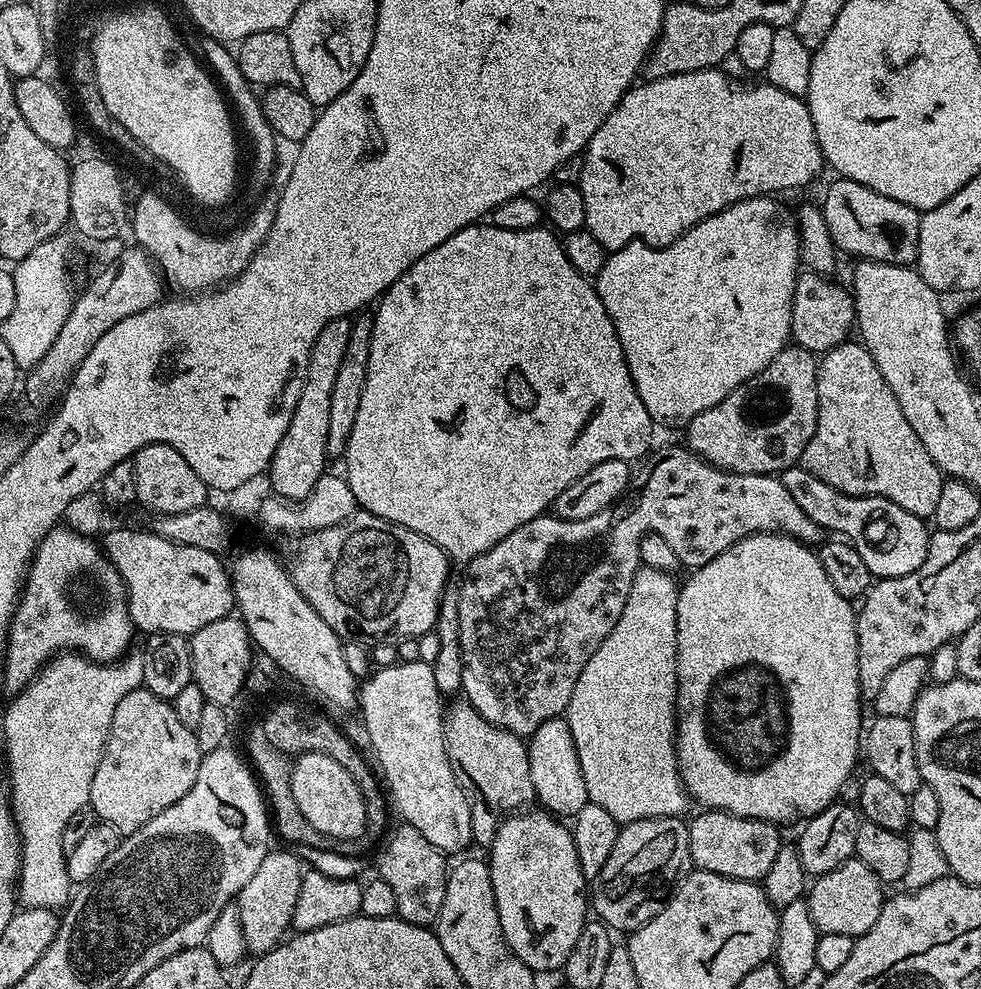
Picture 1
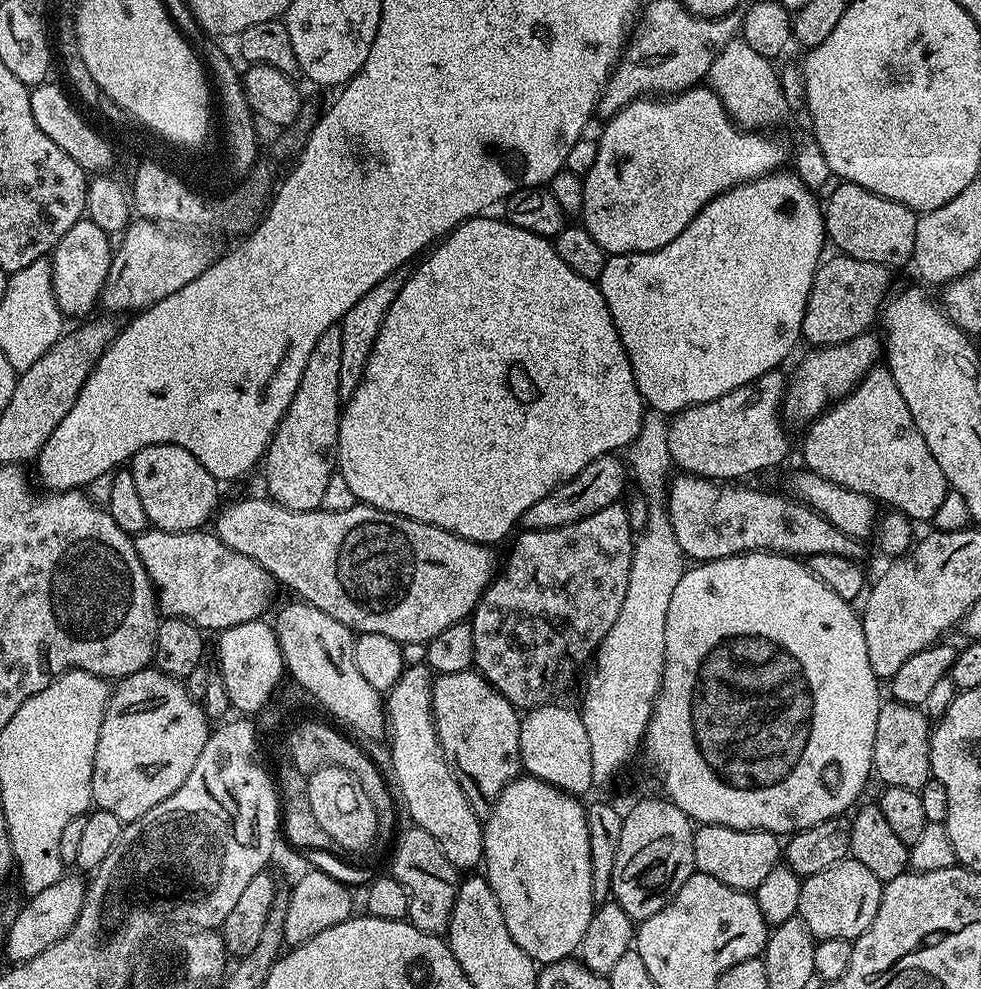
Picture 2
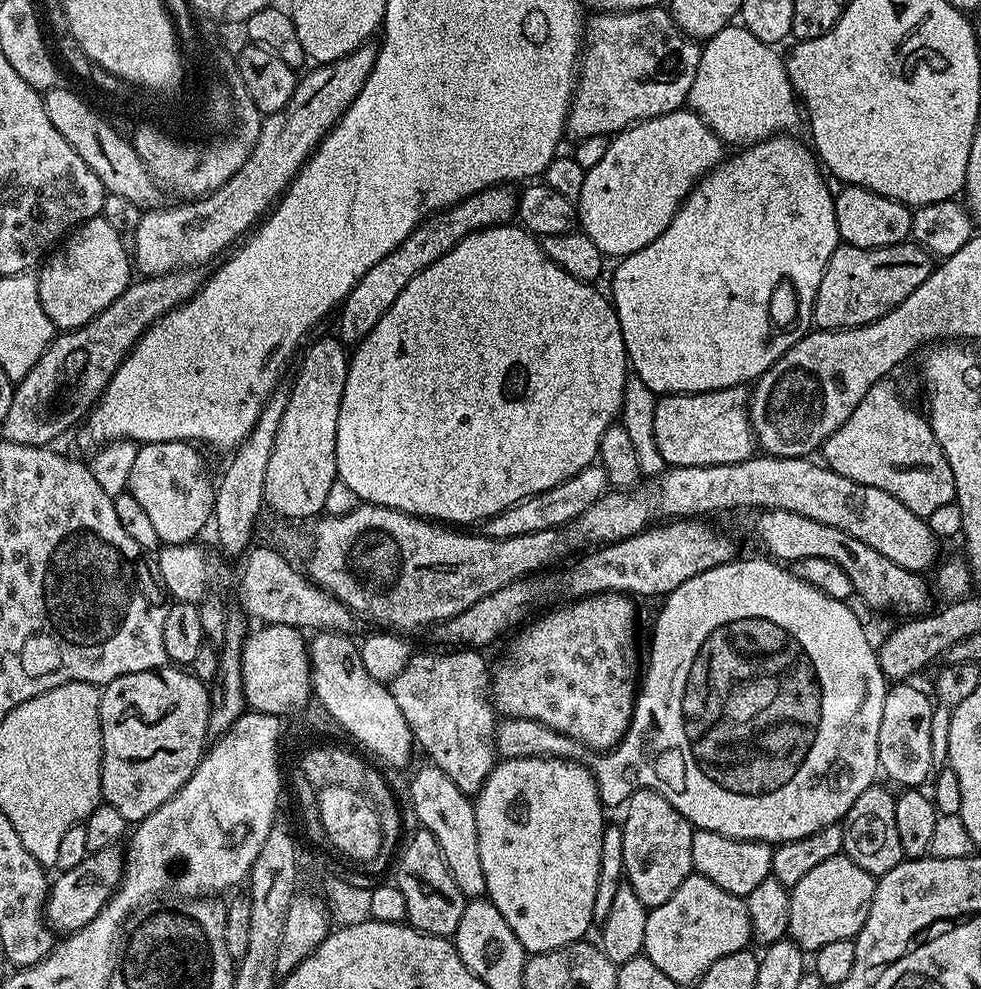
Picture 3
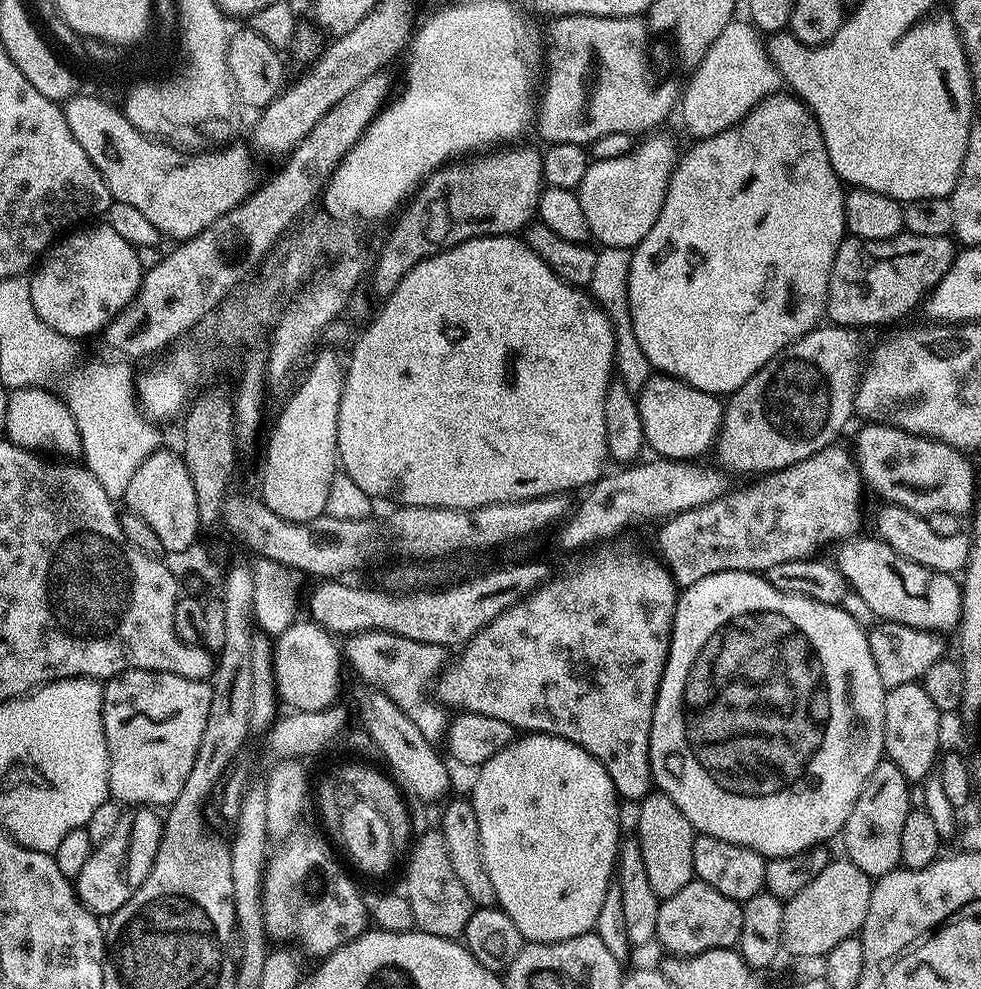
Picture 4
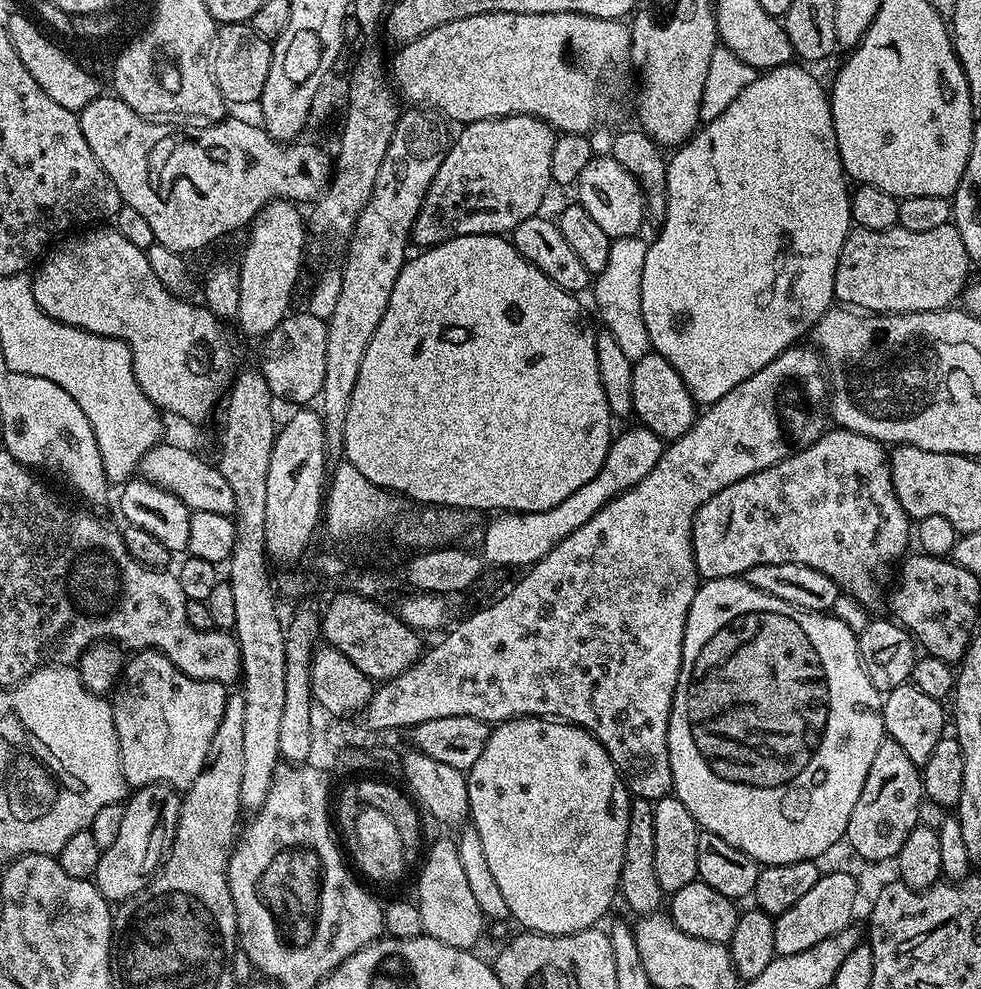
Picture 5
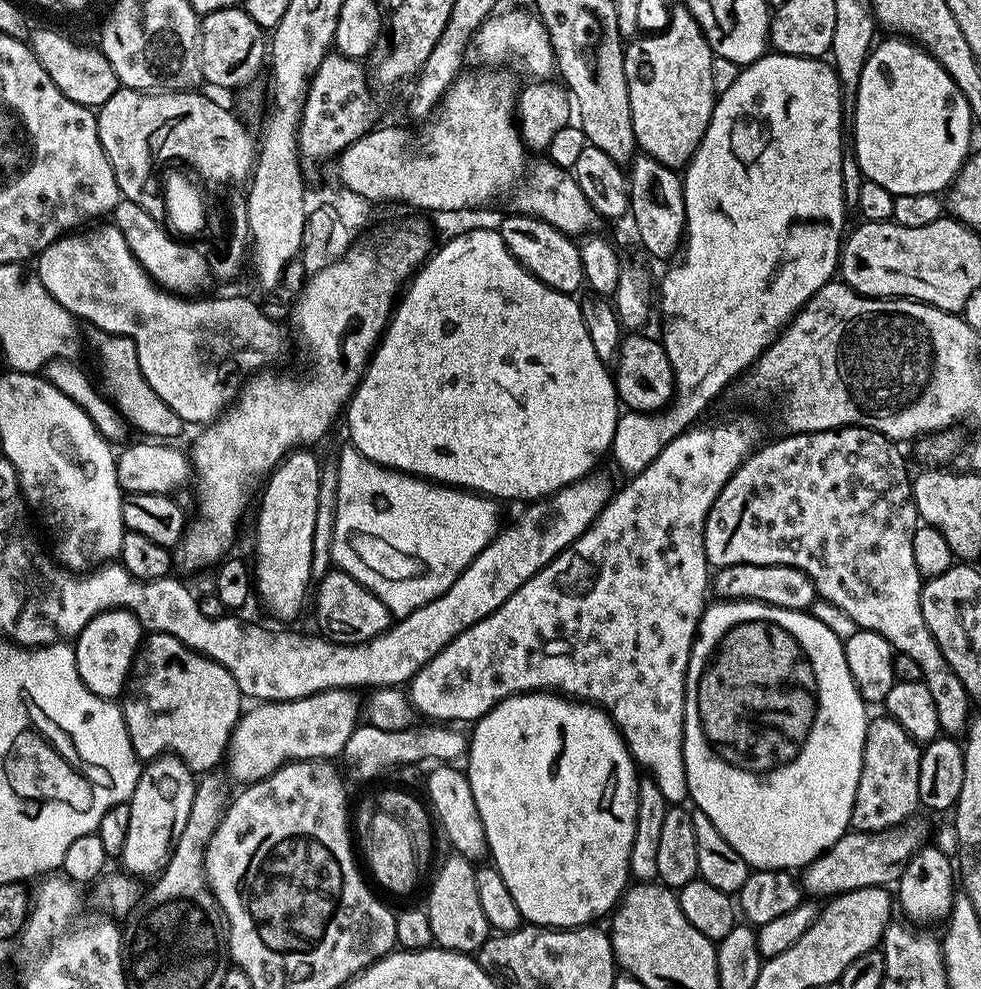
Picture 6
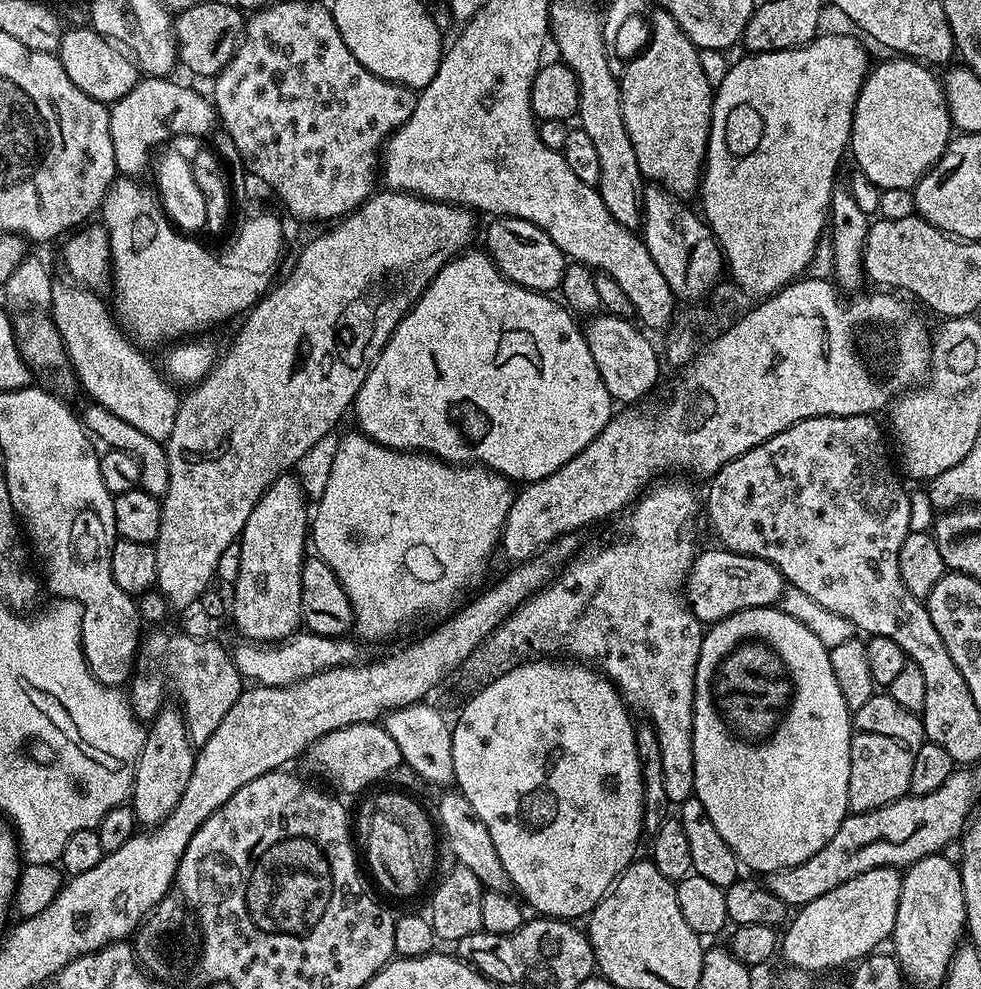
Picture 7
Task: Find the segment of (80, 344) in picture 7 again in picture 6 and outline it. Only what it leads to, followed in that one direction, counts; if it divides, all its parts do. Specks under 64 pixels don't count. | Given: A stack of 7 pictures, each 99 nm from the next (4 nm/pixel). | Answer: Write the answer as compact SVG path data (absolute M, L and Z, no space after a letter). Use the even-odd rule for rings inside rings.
M99 330L93 331L92 346L98 354L102 388L105 395L111 400L126 422L150 438L158 440L174 440L181 430L184 430L183 421L178 418L174 410L167 406L154 390L146 378L142 377L141 367L138 365L137 350L134 342L125 336L110 335Z

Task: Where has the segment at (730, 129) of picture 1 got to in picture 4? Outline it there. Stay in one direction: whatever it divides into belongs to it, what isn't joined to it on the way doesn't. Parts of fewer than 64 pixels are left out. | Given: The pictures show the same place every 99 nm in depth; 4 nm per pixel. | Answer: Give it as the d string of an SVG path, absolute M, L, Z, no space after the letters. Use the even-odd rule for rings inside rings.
M660 134L641 139L644 141L641 144L639 141L626 154L607 156L604 160L589 163L578 195L589 233L597 236L603 247L631 250L642 242L642 238L646 238L646 234L650 234L650 226L658 222L658 214L678 161L678 151L670 137L656 135Z

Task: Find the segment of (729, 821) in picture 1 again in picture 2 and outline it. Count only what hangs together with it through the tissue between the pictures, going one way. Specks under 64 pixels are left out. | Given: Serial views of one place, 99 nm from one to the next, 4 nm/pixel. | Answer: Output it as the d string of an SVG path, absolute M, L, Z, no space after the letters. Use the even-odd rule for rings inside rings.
M701 824L694 831L694 862L696 871L718 878L734 890L755 893L766 874L782 860L782 840L774 832L738 830L721 824Z

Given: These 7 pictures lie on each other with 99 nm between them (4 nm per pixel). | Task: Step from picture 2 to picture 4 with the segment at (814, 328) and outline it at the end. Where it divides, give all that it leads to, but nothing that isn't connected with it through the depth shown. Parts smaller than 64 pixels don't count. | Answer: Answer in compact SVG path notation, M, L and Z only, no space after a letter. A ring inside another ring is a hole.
M907 230L900 233L894 238L886 238L885 240L859 240L854 235L849 235L838 246L838 250L834 254L834 266L830 270L830 282L828 283L828 302L826 305L826 316L833 325L841 328L851 328L853 330L865 330L864 328L872 328L875 324L892 324L895 320L900 320L903 316L908 315L916 308L919 309L923 305L926 297L931 293L934 286L938 286L938 282L942 280L946 274L946 270L950 270L952 259L956 257L958 251L957 245L953 243L948 236L919 236Z

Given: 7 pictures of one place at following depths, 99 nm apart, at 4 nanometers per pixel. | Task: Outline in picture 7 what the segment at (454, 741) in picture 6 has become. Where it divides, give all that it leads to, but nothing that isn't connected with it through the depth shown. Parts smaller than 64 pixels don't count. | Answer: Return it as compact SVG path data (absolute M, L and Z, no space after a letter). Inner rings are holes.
M379 723L351 724L342 730L334 730L326 734L322 739L312 745L306 753L306 760L312 763L312 768L316 772L321 772L330 783L333 789L341 788L344 792L364 792L371 784L376 784L387 772L392 772L396 767L401 767L400 751L398 742L390 738L390 734Z

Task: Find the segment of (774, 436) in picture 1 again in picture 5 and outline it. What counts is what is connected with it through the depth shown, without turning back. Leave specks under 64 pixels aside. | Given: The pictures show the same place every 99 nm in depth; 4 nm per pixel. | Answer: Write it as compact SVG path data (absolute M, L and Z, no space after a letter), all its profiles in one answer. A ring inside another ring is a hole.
M654 351L647 352L640 360L632 365L634 374L634 406L632 411L635 419L647 428L651 435L659 440L671 442L677 440L686 430L690 430L698 415L697 405L694 403L690 390L682 382L678 370L666 362Z

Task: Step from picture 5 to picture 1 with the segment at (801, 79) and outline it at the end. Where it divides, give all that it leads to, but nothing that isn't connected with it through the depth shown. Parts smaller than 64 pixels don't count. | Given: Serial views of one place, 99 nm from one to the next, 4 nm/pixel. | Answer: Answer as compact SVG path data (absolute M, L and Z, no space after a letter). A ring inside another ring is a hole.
M775 195L755 196L739 200L724 208L718 214L698 222L686 234L682 234L665 248L647 246L629 246L615 249L609 255L606 266L594 277L594 287L602 306L606 306L606 314L612 319L614 330L620 339L622 354L626 358L626 366L630 370L630 378L638 390L638 398L642 398L642 406L652 416L653 421L662 424L687 426L702 410L710 410L710 406L718 406L726 394L730 394L742 382L754 378L786 347L791 337L791 302L794 298L797 275L801 271L800 229L796 217L787 212L779 204Z

